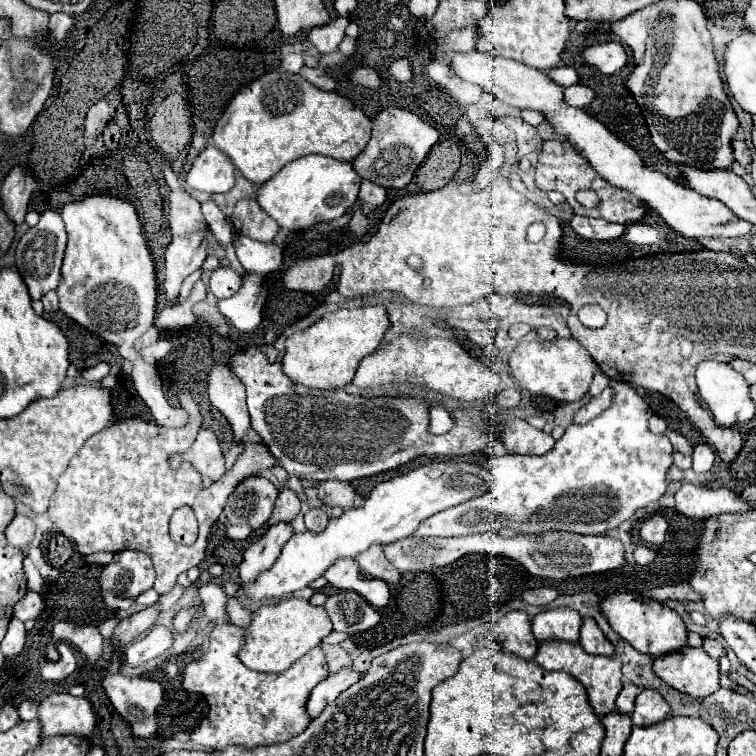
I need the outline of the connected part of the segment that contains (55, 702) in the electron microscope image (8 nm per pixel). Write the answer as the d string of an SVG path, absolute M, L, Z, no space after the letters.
M52 694L38 704L38 720L44 736L76 734L88 738L96 726L96 716L86 698Z

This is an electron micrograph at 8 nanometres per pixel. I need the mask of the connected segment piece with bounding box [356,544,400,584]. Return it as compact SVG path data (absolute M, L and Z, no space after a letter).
M372 544L368 550L360 552L356 556L356 562L358 562L360 570L370 574L372 578L380 578L380 580L384 580L388 584L400 582L400 572L386 560L380 544Z

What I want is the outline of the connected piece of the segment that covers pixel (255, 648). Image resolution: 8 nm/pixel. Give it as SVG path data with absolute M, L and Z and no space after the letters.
M282 598L276 604L262 604L254 614L244 632L244 646L238 658L244 666L258 672L284 672L308 650L316 648L324 636L332 632L328 614L322 606L312 606L302 598Z

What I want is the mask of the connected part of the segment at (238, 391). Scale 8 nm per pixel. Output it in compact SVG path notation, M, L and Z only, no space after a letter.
M214 366L208 374L208 396L210 402L228 418L234 438L242 440L246 428L250 426L250 416L246 410L246 394L240 378L228 366Z

